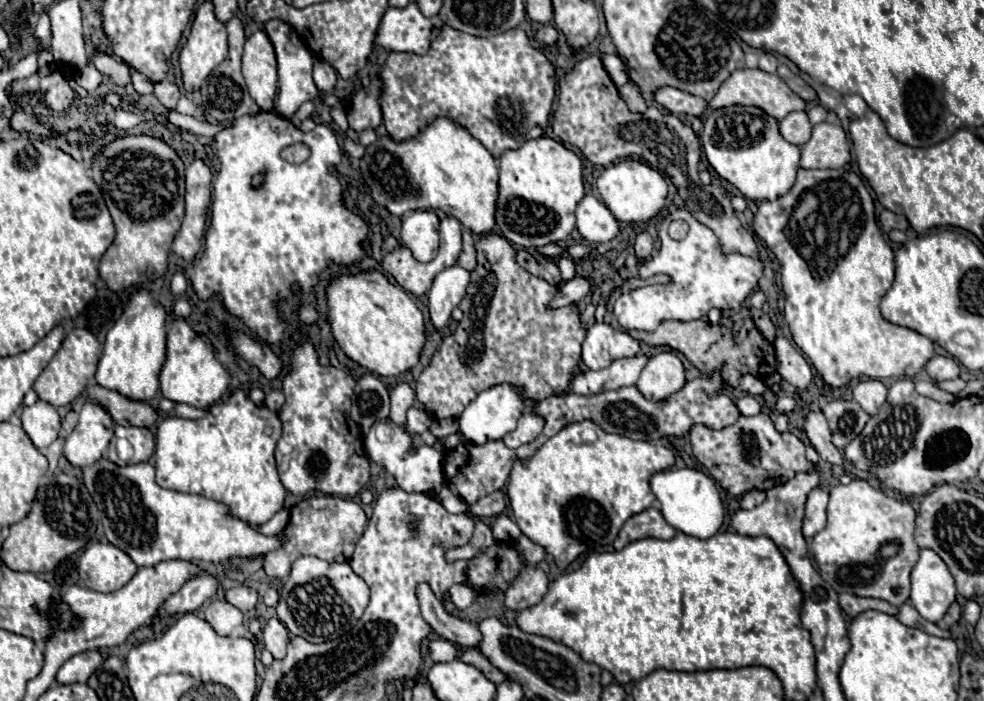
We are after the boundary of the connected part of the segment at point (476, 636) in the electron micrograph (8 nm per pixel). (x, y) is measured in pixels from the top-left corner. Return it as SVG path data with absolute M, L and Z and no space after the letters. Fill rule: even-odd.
M420 583L416 587L416 595L420 601L422 617L432 627L434 633L438 633L440 637L444 637L452 643L458 643L458 645L478 647L478 643L482 639L478 627L474 623L466 623L460 617L448 613L444 609L444 603L432 593L428 583Z

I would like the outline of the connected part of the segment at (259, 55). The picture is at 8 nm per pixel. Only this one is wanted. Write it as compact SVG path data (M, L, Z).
M264 29L254 31L246 39L242 55L242 75L252 99L260 109L268 111L274 105L274 95L278 91L278 75L274 45Z

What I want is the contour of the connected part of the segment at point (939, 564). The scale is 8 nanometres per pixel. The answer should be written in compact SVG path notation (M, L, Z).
M920 549L920 559L910 573L910 581L912 605L924 619L938 623L956 599L954 577L946 563L936 555L936 551Z

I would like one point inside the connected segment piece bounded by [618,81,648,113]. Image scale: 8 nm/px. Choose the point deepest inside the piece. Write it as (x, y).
(630, 94)

